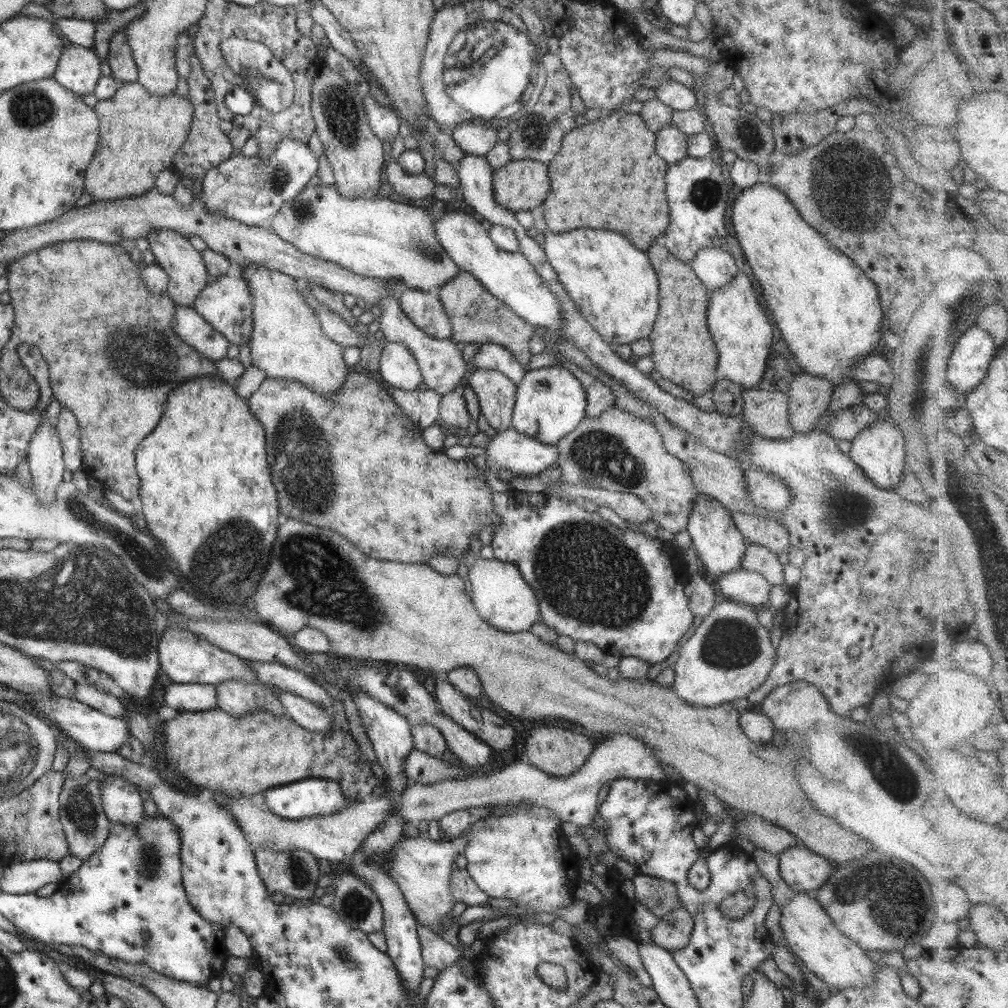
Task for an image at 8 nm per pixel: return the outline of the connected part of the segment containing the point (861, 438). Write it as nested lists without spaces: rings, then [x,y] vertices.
[[[880,414],[873,424],[861,428],[857,436],[850,440],[847,456],[871,480],[873,486],[891,491],[901,482],[901,472],[905,469],[904,446],[903,434],[897,430],[897,426],[884,414]]]

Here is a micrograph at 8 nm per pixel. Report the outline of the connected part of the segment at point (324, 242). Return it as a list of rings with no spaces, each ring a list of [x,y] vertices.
[[[315,181],[280,207],[272,216],[269,230],[303,254],[338,264],[357,276],[397,282],[400,286],[417,291],[427,292],[430,288],[443,286],[458,270],[441,244],[436,242],[432,222],[426,211],[415,203],[395,197],[380,200],[371,196],[347,198],[340,196],[333,185]]]

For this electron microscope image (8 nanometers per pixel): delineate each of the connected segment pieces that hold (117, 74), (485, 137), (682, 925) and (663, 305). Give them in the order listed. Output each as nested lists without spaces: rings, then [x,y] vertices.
[[[119,26],[109,39],[106,61],[112,78],[115,78],[117,82],[120,84],[136,82],[137,67],[133,63],[133,55],[123,35],[123,29]]]
[[[475,118],[455,125],[450,136],[464,155],[485,158],[487,152],[498,143],[495,134],[495,129],[483,125],[481,120]]]
[[[683,908],[667,912],[650,930],[650,940],[667,952],[673,952],[677,948],[683,948],[690,939],[693,931],[691,915]]]
[[[653,242],[645,253],[658,280],[658,313],[653,328],[647,335],[652,344],[649,356],[653,369],[657,370],[662,378],[681,386],[694,397],[709,394],[718,376],[716,372],[718,352],[706,325],[709,292],[701,281],[697,280],[689,263],[677,260],[664,246]]]

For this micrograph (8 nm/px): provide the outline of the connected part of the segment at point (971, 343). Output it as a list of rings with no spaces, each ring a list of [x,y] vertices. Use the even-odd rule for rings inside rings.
[[[969,328],[957,340],[949,360],[949,382],[963,394],[973,392],[985,380],[999,346],[985,329]]]

